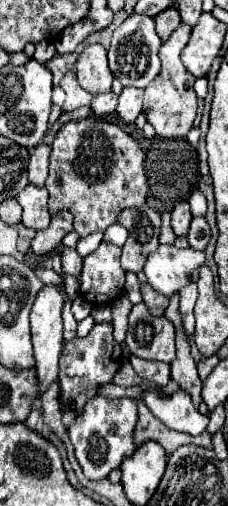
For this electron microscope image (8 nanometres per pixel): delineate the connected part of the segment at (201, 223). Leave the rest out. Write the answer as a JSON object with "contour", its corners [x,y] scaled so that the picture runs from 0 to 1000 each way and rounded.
{"contour":[[[846,431],[838,435],[838,451],[829,451],[829,462],[820,462],[820,474],[829,474],[829,486],[846,494],[899,494],[917,474],[925,474],[925,451],[908,443],[899,431]]]}

